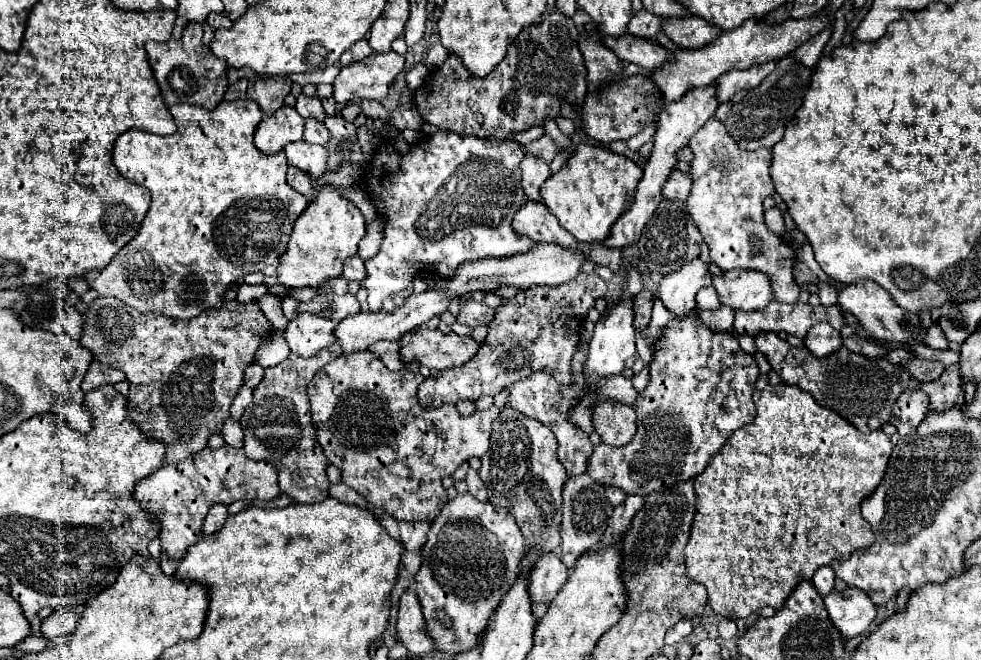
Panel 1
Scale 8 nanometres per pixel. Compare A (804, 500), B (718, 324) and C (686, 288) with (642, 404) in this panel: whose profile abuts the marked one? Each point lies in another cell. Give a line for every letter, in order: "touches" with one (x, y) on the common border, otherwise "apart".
A: touches (715, 453)
B: touches (708, 326)
C: touches (684, 319)

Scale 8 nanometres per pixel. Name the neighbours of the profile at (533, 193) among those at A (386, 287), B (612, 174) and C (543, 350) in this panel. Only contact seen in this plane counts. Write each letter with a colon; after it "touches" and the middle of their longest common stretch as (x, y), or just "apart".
A: touches (520, 174)
B: touches (541, 187)
C: apart

